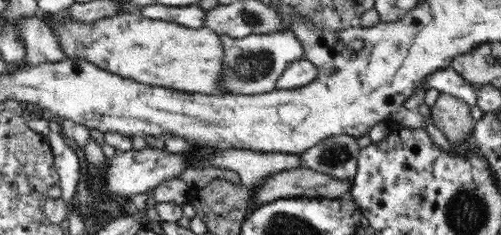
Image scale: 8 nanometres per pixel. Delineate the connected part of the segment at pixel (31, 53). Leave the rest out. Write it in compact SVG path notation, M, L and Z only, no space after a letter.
M22 17L17 27L25 44L26 65L57 63L68 58L45 17Z

